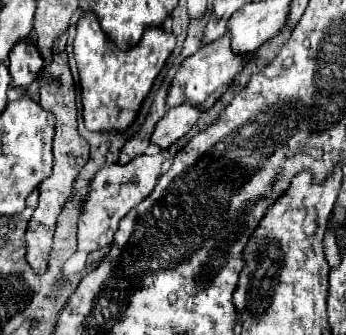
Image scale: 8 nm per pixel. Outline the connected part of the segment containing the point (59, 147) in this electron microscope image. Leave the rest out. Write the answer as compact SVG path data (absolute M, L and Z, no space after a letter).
M66 33L64 37L58 37L58 41L54 43L54 57L50 67L44 69L44 83L40 87L40 107L54 113L56 117L56 135L54 135L54 167L52 167L52 175L42 181L42 185L38 187L40 191L40 203L28 223L28 231L26 231L26 261L32 267L34 273L46 273L48 271L48 259L52 253L52 237L54 237L54 229L56 229L56 219L64 209L64 203L68 199L72 199L72 187L74 181L78 179L78 173L82 171L82 167L88 161L88 141L84 137L80 137L78 133L78 109L76 109L76 87L74 87L74 79L68 67L68 55L64 51L66 47Z

